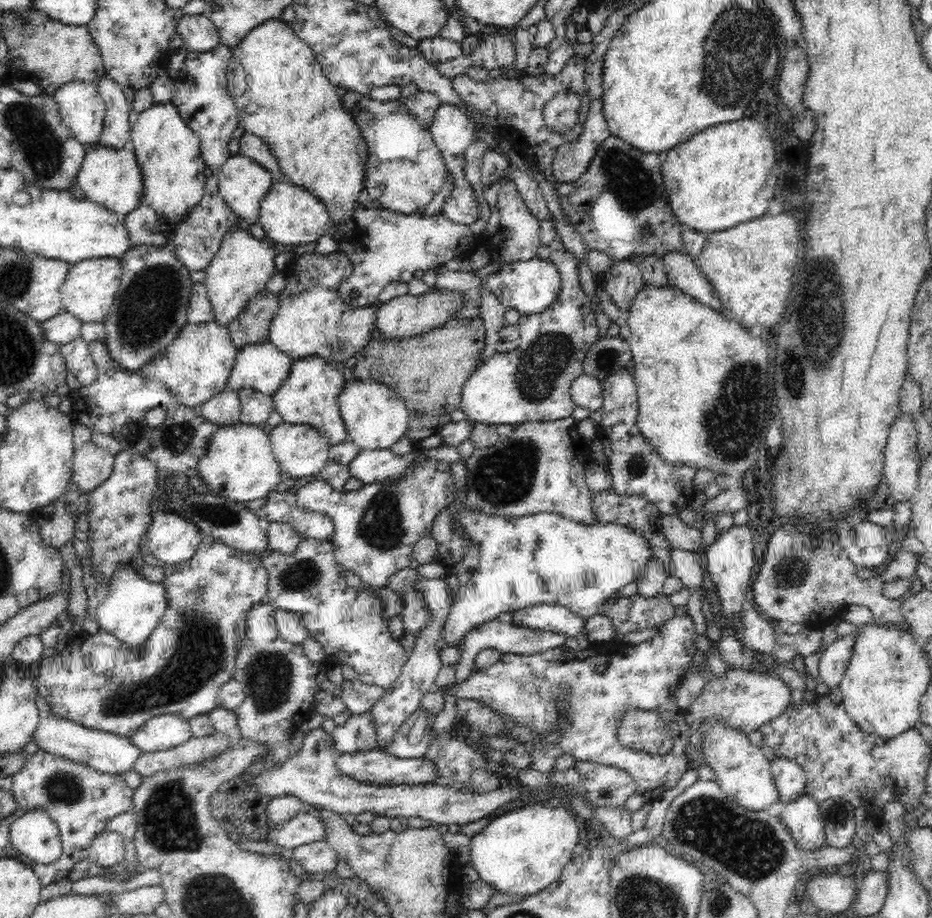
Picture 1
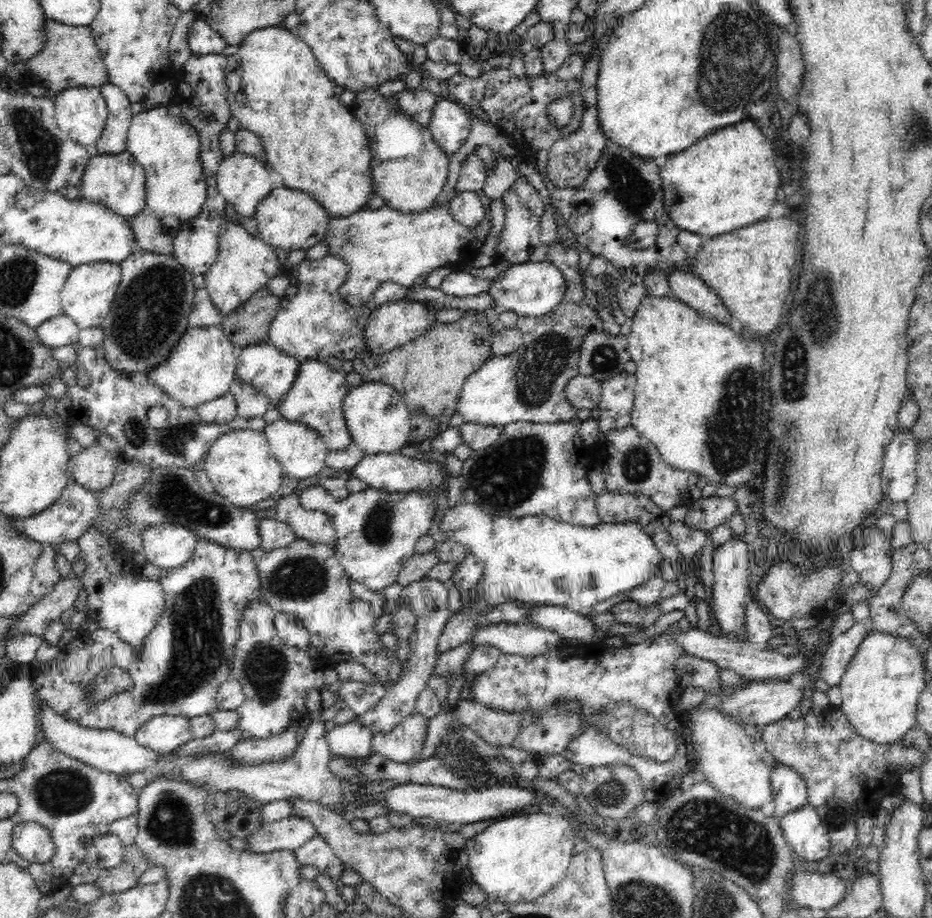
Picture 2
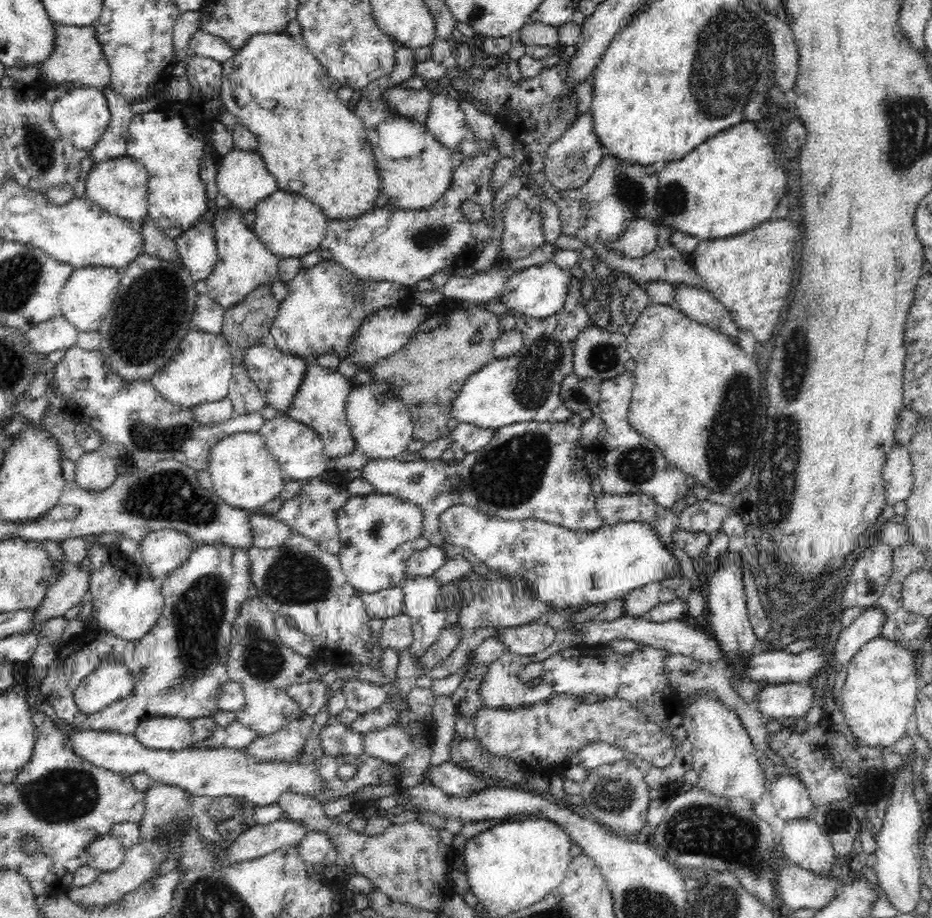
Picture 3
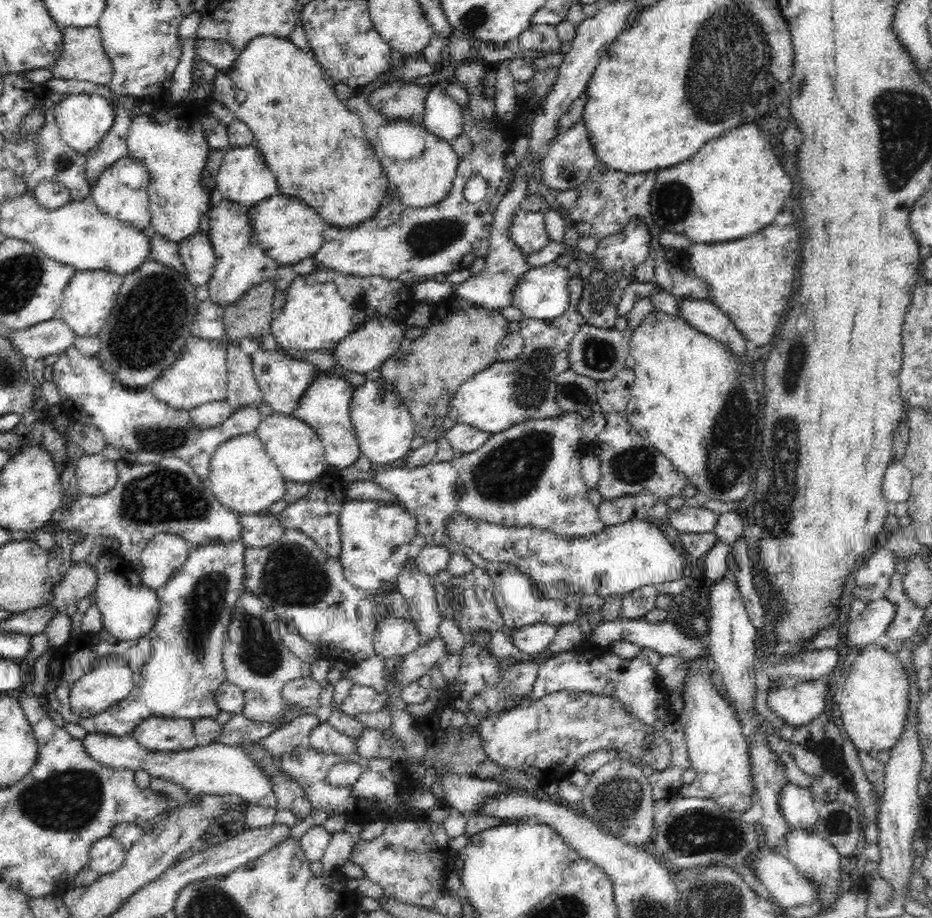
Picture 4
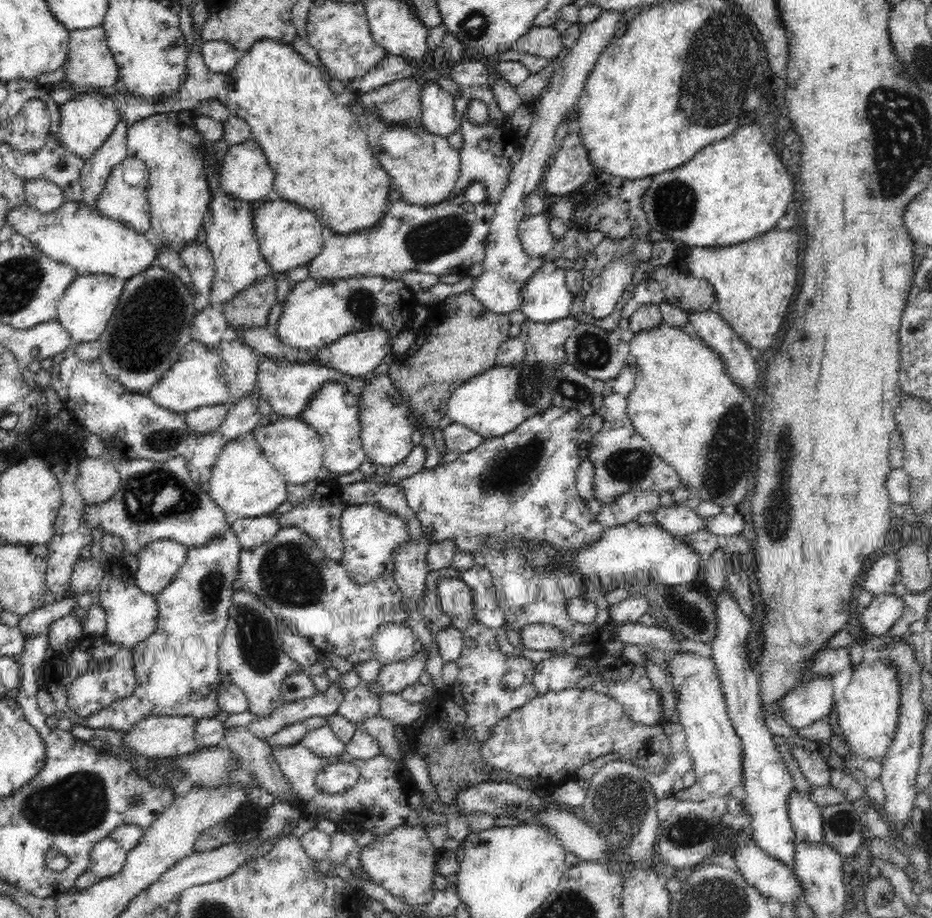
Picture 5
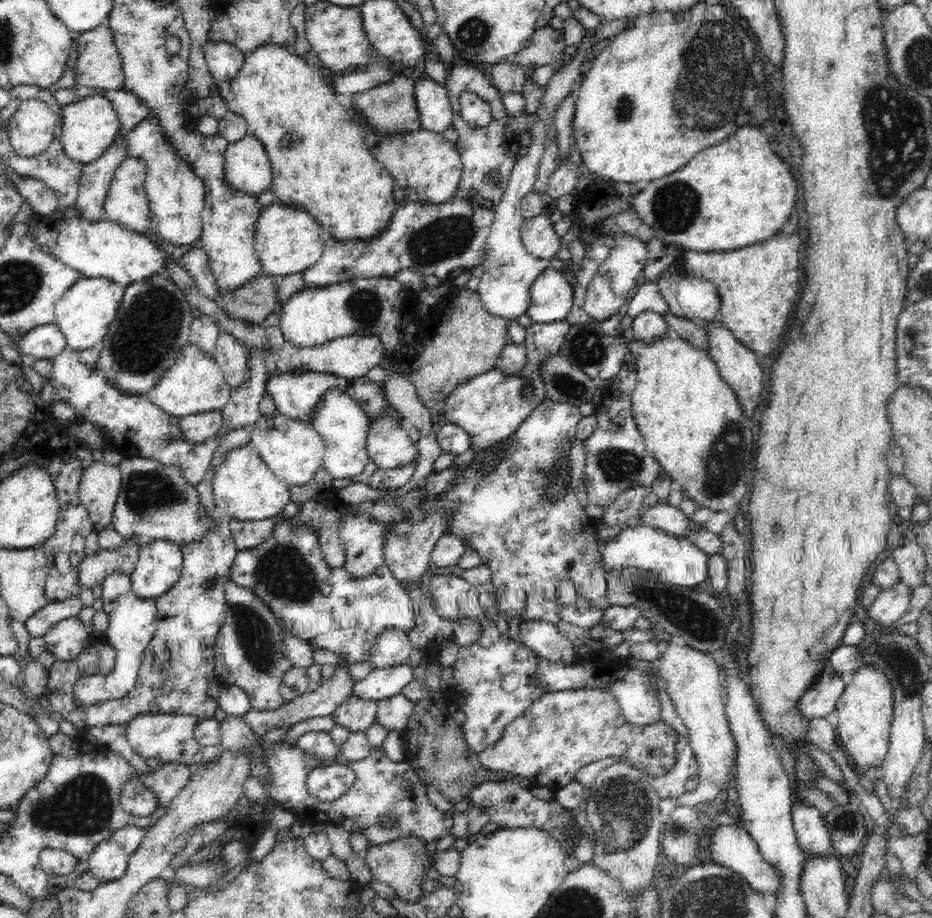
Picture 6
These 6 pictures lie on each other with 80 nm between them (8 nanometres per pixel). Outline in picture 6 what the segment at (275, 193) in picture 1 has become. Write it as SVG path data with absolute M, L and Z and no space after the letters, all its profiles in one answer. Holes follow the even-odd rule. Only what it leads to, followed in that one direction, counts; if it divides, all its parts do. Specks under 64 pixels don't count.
M272 202L260 211L255 230L255 251L268 276L290 276L304 272L318 262L325 250L325 233L310 213L290 208L282 202Z

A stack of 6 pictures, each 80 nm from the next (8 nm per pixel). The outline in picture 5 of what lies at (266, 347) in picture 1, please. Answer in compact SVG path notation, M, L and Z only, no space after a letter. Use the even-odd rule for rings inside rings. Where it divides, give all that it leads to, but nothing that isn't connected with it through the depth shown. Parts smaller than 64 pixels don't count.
M268 357L260 358L262 362L257 365L257 386L261 398L268 401L271 412L276 415L298 418L302 409L309 403L311 396L326 381L338 381L350 389L358 398L367 383L362 377L353 377L334 368L322 367L314 363L305 363L294 360L281 360L280 363Z

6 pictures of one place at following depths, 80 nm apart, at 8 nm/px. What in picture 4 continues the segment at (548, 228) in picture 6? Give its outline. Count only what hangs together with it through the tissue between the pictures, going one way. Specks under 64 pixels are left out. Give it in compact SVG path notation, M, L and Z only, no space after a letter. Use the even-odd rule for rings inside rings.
M524 208L518 209L514 215L509 235L526 257L532 252L542 250L550 241L545 229L543 212L532 212Z

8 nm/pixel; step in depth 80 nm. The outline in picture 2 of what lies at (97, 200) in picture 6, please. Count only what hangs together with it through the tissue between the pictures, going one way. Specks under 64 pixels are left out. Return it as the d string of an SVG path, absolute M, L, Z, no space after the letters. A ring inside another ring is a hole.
M106 82L99 87L107 102L108 116L101 138L93 150L102 154L118 154L127 149L127 135L133 118L130 112L132 103L115 84Z

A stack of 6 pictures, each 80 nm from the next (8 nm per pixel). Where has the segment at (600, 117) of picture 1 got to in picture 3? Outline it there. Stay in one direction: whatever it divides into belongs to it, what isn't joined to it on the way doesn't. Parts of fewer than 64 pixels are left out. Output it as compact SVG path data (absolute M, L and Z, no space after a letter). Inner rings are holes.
M590 111L579 115L544 154L544 174L558 190L570 190L582 186L605 156L603 146L594 132L594 121Z

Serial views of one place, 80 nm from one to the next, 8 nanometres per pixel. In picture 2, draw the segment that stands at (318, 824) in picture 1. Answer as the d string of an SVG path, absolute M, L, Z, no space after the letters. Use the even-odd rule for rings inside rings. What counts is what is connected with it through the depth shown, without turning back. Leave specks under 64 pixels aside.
M291 817L285 818L284 820L272 822L272 823L263 823L258 830L254 830L252 836L244 838L249 844L249 849L242 851L250 851L254 854L269 853L274 851L282 850L292 850L295 851L297 848L300 848L303 844L306 844L308 840L314 838L318 834L316 827L310 823L310 821L304 817Z

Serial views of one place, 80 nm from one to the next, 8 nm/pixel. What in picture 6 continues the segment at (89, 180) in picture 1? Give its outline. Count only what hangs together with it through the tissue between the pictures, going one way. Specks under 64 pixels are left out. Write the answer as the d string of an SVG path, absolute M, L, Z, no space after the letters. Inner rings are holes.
M127 156L116 168L104 201L104 218L121 224L128 230L146 234L150 227L149 200L145 191L146 163Z

